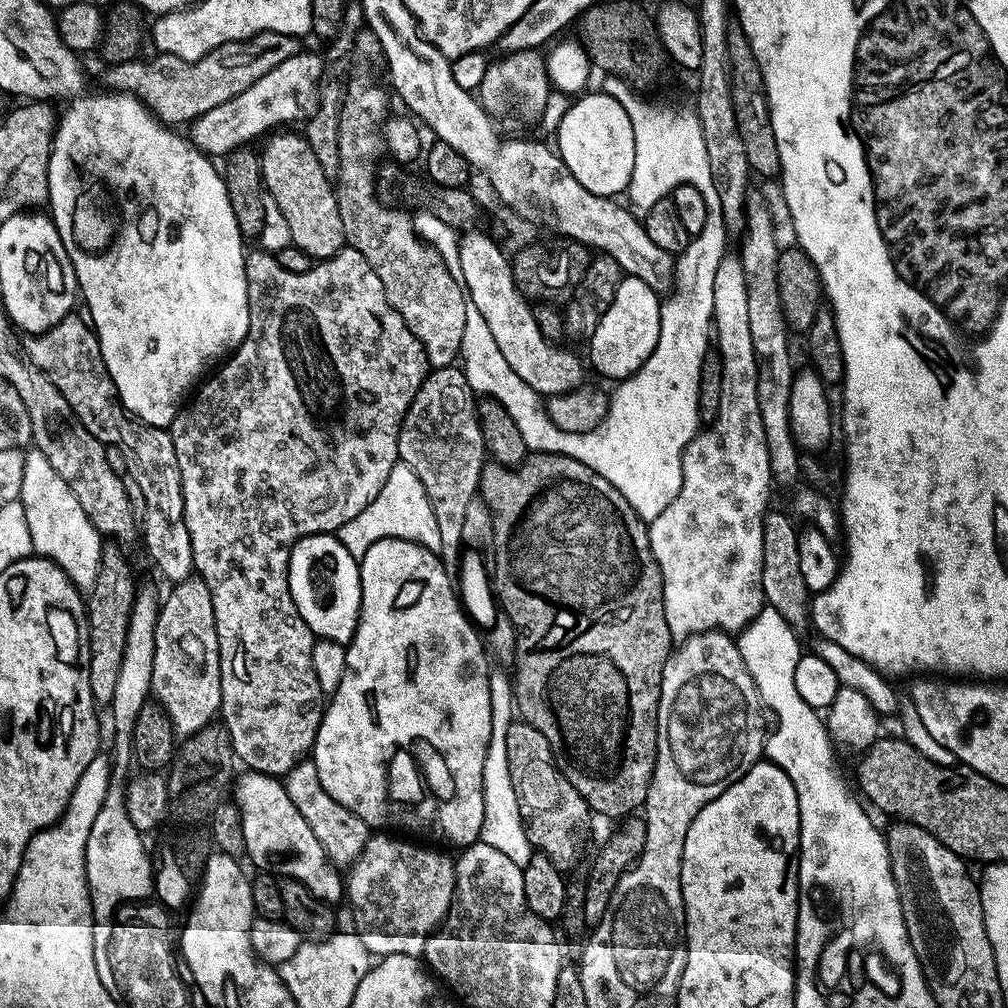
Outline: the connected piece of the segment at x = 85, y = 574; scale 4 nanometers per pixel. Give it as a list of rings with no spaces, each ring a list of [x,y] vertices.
[[[32,450],[25,455],[25,470],[22,474],[22,488],[19,502],[26,510],[26,526],[30,526],[32,535],[32,551],[35,555],[42,556],[46,560],[52,560],[70,578],[70,582],[81,590],[87,590],[94,586],[94,578],[98,578],[98,566],[100,565],[100,549],[102,547],[102,537],[97,532],[96,527],[86,518],[82,510],[82,505],[78,498],[58,478],[58,470],[46,462],[46,454]]]

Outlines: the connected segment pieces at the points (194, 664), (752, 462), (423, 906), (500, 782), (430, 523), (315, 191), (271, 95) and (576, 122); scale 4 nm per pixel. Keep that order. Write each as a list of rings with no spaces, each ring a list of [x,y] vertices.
[[[193,574],[171,585],[172,593],[163,597],[160,613],[154,626],[154,662],[151,695],[171,722],[175,735],[192,736],[217,719],[222,698],[220,685],[220,647],[214,622],[214,606],[210,602],[210,590],[199,575]]]
[[[725,254],[722,262],[718,262],[718,271],[714,273],[712,322],[714,325],[714,344],[718,349],[721,362],[724,364],[720,409],[715,420],[711,421],[703,430],[697,431],[696,436],[686,446],[684,457],[682,458],[682,486],[678,490],[674,502],[670,502],[670,506],[666,506],[666,510],[662,510],[662,514],[658,514],[658,518],[654,518],[648,524],[650,550],[654,550],[654,558],[658,562],[660,573],[662,574],[662,582],[664,583],[666,626],[670,626],[670,634],[673,641],[676,642],[683,642],[696,632],[717,631],[739,634],[766,606],[764,591],[762,590],[762,526],[764,525],[764,515],[770,511],[768,499],[772,496],[774,481],[770,470],[770,454],[766,450],[766,430],[762,430],[762,414],[758,410],[758,378],[760,377],[760,371],[756,365],[754,342],[750,342],[750,317],[748,304],[746,303],[746,274],[742,270],[742,262],[739,255]]]
[[[392,834],[369,835],[366,846],[360,851],[360,857],[347,869],[346,900],[352,903],[352,916],[356,919],[355,931],[373,957],[383,958],[394,954],[423,957],[426,942],[444,921],[456,889],[456,861],[444,852],[447,851],[408,838],[397,838]]]
[[[496,666],[488,673],[490,686],[490,706],[492,707],[492,737],[486,750],[486,762],[482,766],[482,794],[484,795],[484,825],[480,831],[480,840],[494,846],[494,850],[506,854],[510,862],[524,865],[534,855],[532,843],[524,832],[524,823],[520,817],[518,798],[514,794],[514,782],[510,778],[510,762],[506,762],[506,730],[514,719],[513,677],[508,676],[503,667]]]
[[[397,462],[394,470],[390,470],[386,486],[378,490],[378,498],[374,498],[374,502],[370,502],[370,506],[366,506],[362,514],[350,518],[350,522],[343,524],[338,538],[342,546],[346,546],[346,550],[350,550],[350,554],[358,562],[364,557],[366,550],[370,550],[370,546],[374,546],[374,542],[379,540],[413,540],[435,553],[439,553],[442,546],[438,522],[434,519],[434,510],[430,506],[426,490],[418,474],[414,474],[414,470],[410,470],[410,466],[402,462]]]
[[[296,130],[277,131],[263,141],[264,152],[262,148],[259,153],[260,175],[264,177],[267,195],[278,204],[278,209],[290,226],[292,243],[306,250],[313,261],[329,260],[346,244],[342,214],[338,214],[336,190],[333,181],[318,163],[310,142],[299,131],[292,131]]]
[[[297,51],[296,55],[274,66],[268,74],[263,74],[258,82],[254,82],[237,97],[222,102],[193,120],[190,124],[193,146],[209,157],[224,158],[235,148],[251,145],[254,142],[252,140],[260,135],[263,137],[281,126],[295,125],[292,124],[295,120],[308,121],[320,105],[320,90],[325,79],[323,76],[324,64],[314,53]]]
[[[602,90],[591,92],[571,101],[555,132],[554,148],[560,153],[562,162],[566,162],[570,174],[574,174],[590,194],[616,198],[626,188],[625,173],[620,171],[632,167],[632,153],[626,150],[626,134],[632,131],[630,114]]]

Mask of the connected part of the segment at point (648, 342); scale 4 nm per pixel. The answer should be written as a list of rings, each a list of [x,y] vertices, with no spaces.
[[[633,276],[621,277],[618,290],[610,298],[595,332],[588,338],[589,365],[602,376],[619,382],[632,376],[654,352],[661,330],[661,297],[646,282]]]

